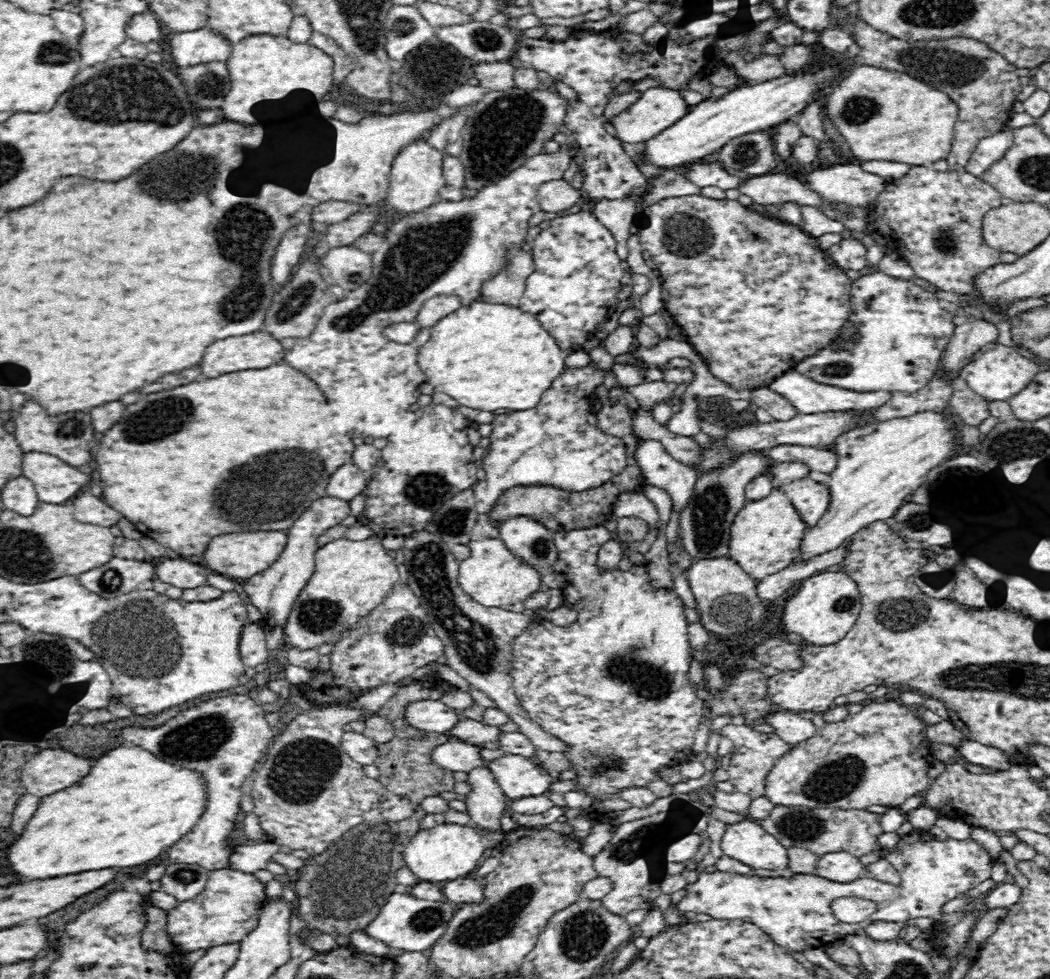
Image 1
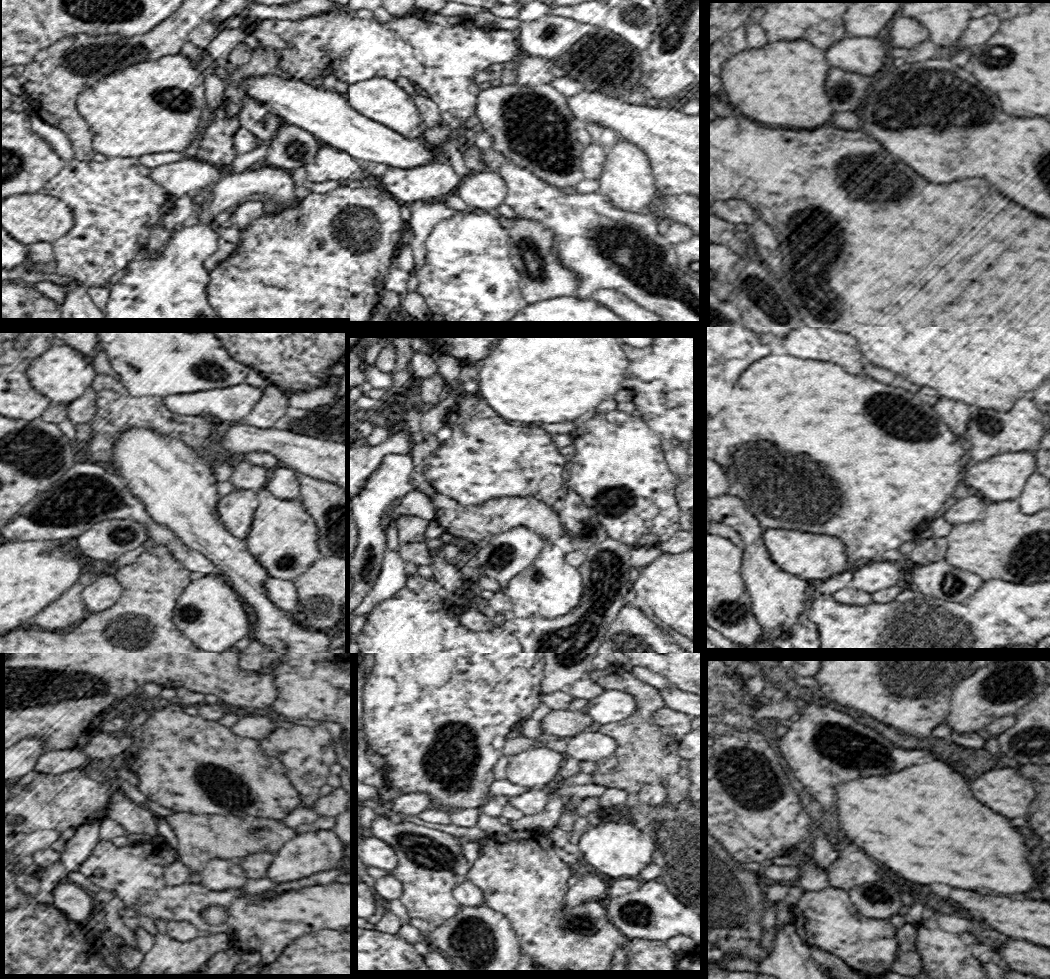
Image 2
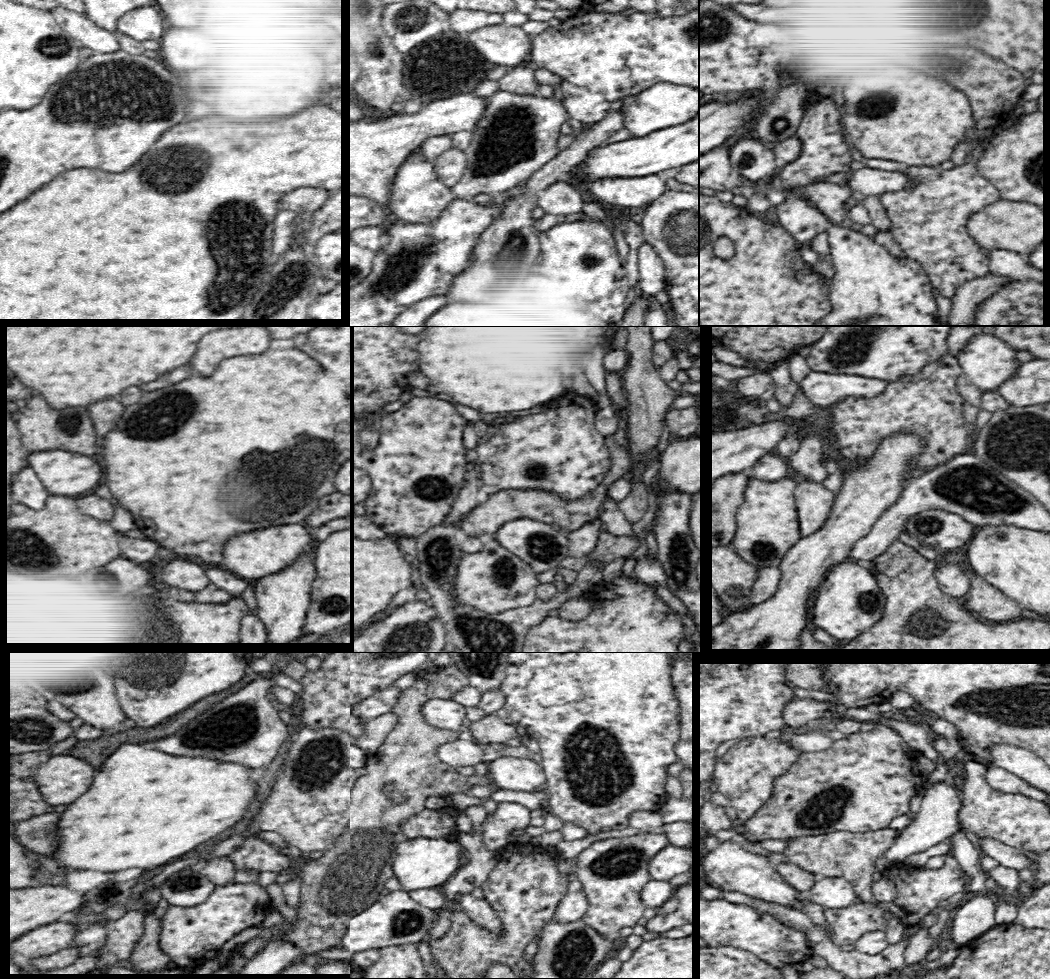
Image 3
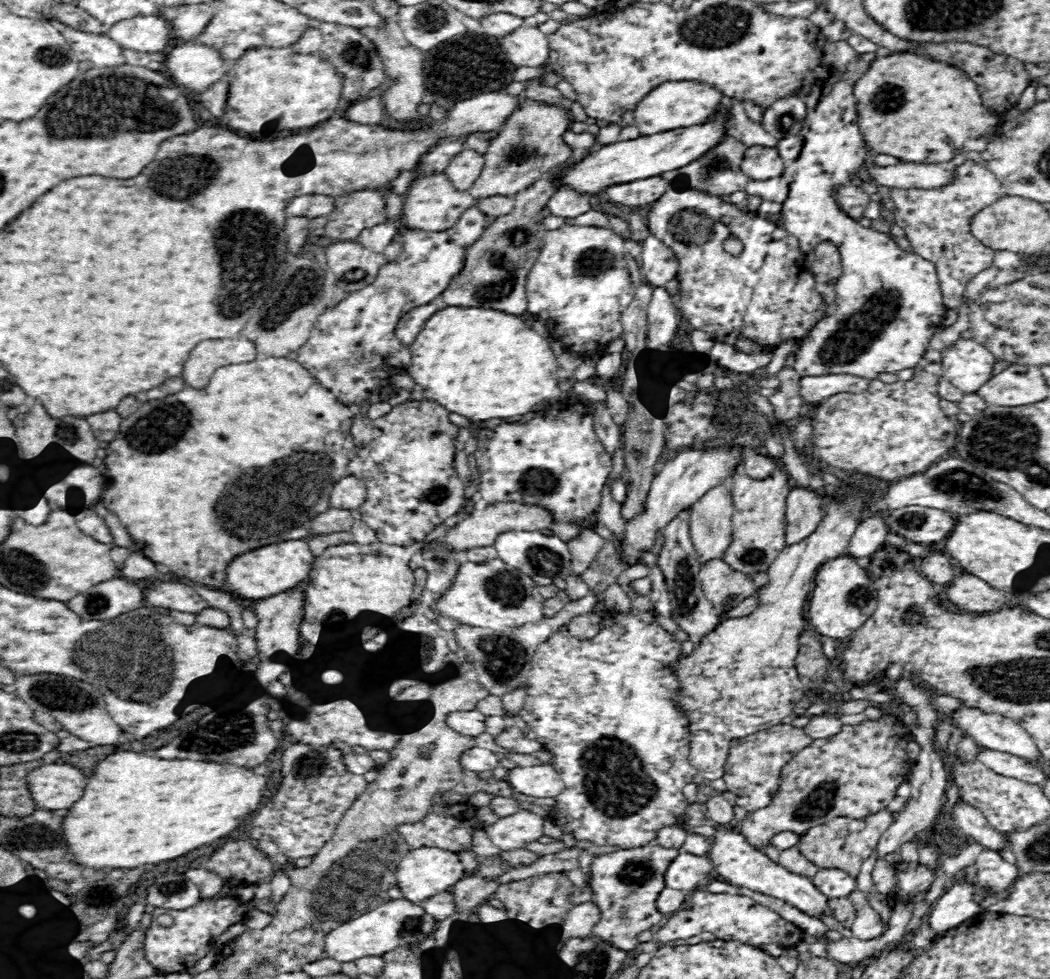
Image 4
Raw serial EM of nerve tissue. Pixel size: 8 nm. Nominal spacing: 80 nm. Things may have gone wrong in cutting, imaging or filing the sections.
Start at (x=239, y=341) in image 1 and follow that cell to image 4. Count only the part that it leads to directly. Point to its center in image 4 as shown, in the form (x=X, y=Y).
(x=207, y=356)

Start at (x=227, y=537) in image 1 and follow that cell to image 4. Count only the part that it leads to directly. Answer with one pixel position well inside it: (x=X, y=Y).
(x=267, y=572)

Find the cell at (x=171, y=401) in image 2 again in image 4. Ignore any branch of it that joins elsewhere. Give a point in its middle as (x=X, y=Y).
(x=813, y=390)

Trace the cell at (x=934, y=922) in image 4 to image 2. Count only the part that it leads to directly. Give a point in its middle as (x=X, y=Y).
(x=72, y=901)

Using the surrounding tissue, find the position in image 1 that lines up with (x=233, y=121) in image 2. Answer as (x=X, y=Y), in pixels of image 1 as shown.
(x=807, y=130)

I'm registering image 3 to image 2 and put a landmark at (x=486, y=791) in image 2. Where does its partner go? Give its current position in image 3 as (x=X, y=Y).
(x=561, y=799)

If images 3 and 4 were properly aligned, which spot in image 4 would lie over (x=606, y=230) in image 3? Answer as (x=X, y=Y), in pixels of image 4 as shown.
(x=615, y=229)

